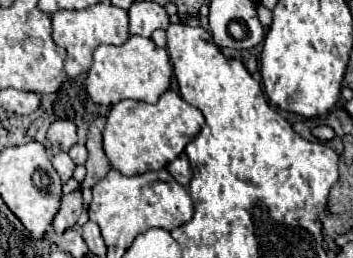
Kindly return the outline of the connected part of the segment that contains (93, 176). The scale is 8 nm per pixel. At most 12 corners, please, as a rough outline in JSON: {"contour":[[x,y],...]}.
{"contour":[[105,118],[89,126],[87,176],[79,188],[95,186],[111,164],[103,152]]}

